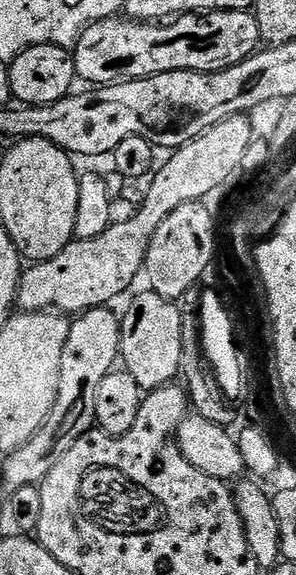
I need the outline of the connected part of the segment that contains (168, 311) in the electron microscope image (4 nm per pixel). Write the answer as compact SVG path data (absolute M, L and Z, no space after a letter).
M143 291L128 305L128 310L122 313L120 317L120 356L119 360L122 362L123 368L130 375L134 375L134 380L138 383L138 387L145 391L160 389L163 385L171 385L181 376L180 364L182 363L182 315L179 314L176 302L167 301L162 295L153 293L151 291Z

